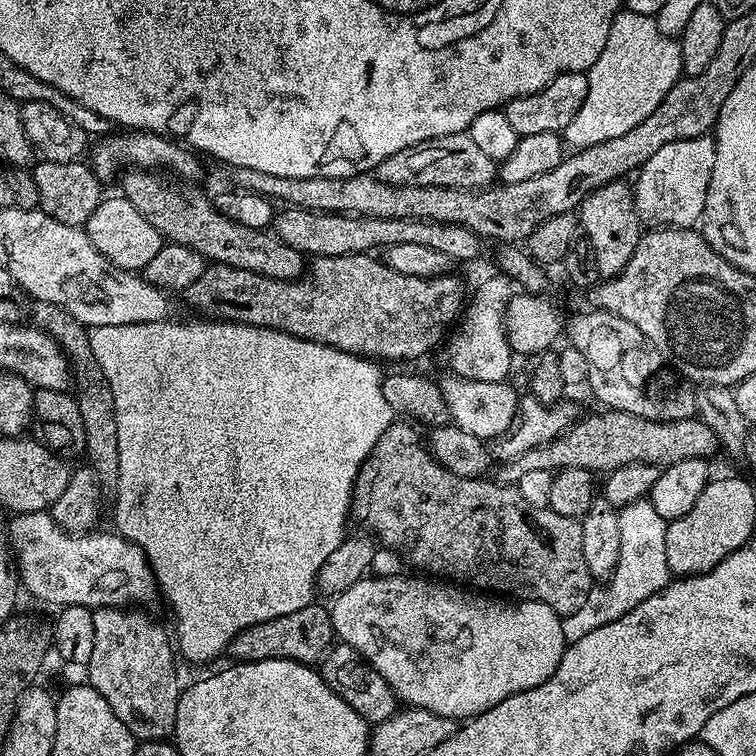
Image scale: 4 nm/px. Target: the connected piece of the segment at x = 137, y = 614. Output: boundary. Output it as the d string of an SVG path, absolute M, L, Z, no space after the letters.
M97 608L93 611L94 654L90 654L90 662L86 665L86 680L94 690L98 690L98 694L102 694L102 698L106 698L106 702L110 702L110 710L122 718L137 741L168 740L176 731L182 691L182 683L176 677L178 656L169 633L167 636L163 626L155 624L144 612L147 611L128 608Z

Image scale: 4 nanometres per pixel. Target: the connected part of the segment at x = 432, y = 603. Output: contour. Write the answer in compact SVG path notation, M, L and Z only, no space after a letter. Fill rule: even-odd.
M411 574L403 576L369 575L365 579L354 582L354 586L350 586L350 590L335 597L330 604L333 633L343 643L349 644L359 656L364 657L370 667L378 670L378 674L382 674L382 678L386 678L388 685L395 690L397 697L405 705L413 708L425 708L434 714L457 722L467 722L472 717L498 706L498 702L506 702L506 698L510 698L514 694L522 694L522 690L534 690L534 686L542 686L542 682L546 682L552 677L554 670L558 670L558 662L562 662L566 643L563 638L562 618L557 612L550 610L550 606L537 600L517 600L515 598L501 598L496 594L481 594L479 591L469 590L467 587L457 586L452 582L425 578L420 574L412 575L416 576L411 576Z

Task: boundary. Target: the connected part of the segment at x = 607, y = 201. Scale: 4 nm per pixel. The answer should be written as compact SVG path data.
M624 180L610 182L591 192L580 203L578 209L579 227L588 237L598 270L604 278L620 275L626 262L630 262L630 257L634 254L642 235L642 225L636 213L634 192L629 185L628 188L626 185Z

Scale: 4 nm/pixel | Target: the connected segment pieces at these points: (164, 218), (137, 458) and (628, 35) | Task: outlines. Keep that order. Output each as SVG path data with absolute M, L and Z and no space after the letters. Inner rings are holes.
M128 170L123 173L119 184L121 188L119 191L124 199L132 203L134 210L138 210L138 214L142 214L142 218L146 218L146 222L150 222L154 230L158 230L161 238L174 244L190 246L190 250L198 250L198 254L202 254L205 261L234 266L238 270L254 270L254 274L279 280L299 280L305 275L306 258L298 250L294 250L294 246L286 246L286 242L282 242L271 231L238 226L238 222L230 222L226 214L222 214L214 207L209 193L195 188L197 186L195 183L185 182L156 170Z
M171 319L159 320L158 322L134 322L133 324L123 324L122 326L98 326L88 328L87 334L90 338L90 350L94 350L94 358L104 375L104 382L110 386L112 397L114 398L114 414L116 415L116 425L118 426L118 482L114 489L116 495L116 525L115 531L119 535L125 536L130 542L134 542L146 554L148 564L152 567L152 572L156 576L156 582L162 596L168 599L168 604L172 607L172 616L176 619L176 636L174 632L174 644L179 655L184 656L192 664L204 664L207 660L212 660L215 656L220 656L223 652L229 651L231 642L239 632L246 630L255 624L270 622L270 618L278 618L286 614L294 614L302 610L308 604L313 603L318 592L318 577L320 568L338 550L338 546L346 538L344 523L349 523L350 509L352 506L352 489L356 487L356 476L360 473L360 467L364 464L364 459L374 450L374 442L382 438L382 434L394 423L394 413L386 402L382 392L384 376L380 372L381 365L363 356L354 356L350 352L343 352L337 348L331 348L328 344L319 344L313 340L300 340L297 336L291 336L285 332L279 332L273 328L259 328L253 324L233 324L231 322L204 322L208 324L172 324Z
M627 10L617 12L598 62L586 73L586 102L562 133L565 145L572 150L589 148L634 130L638 122L658 110L658 102L682 79L683 70L679 39L662 34L653 17Z

